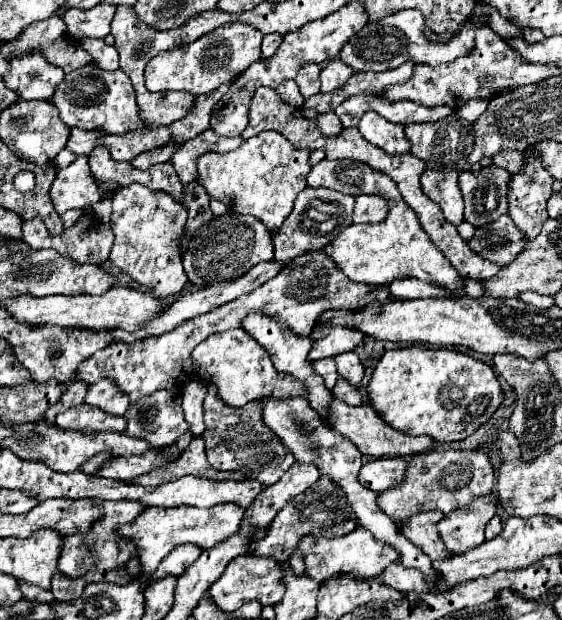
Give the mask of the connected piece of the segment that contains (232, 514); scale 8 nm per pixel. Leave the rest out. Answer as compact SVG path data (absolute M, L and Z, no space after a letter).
M214 505L210 509L198 509L198 507L146 507L144 513L140 513L132 523L126 523L118 529L118 535L132 541L138 553L140 563L140 581L148 581L150 573L160 565L160 561L178 545L182 543L194 543L202 549L210 549L216 543L224 541L226 537L234 535L240 527L240 521L244 517L244 509L240 505Z

